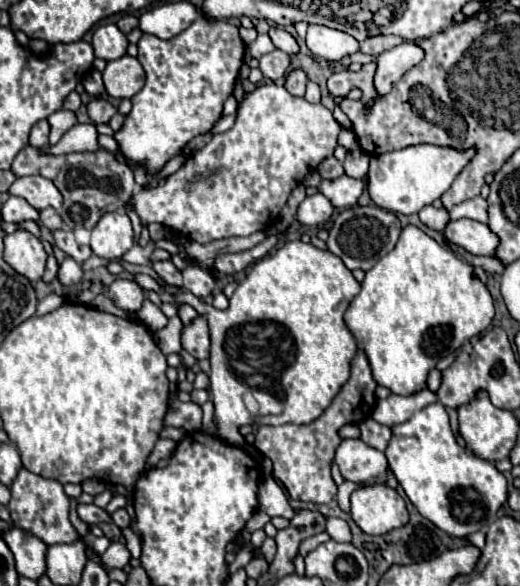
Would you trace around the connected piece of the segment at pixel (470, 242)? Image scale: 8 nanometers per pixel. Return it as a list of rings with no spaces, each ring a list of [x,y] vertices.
[[[468,218],[450,220],[444,228],[444,236],[478,256],[492,256],[498,246],[498,236],[490,232],[488,224],[480,224]]]

